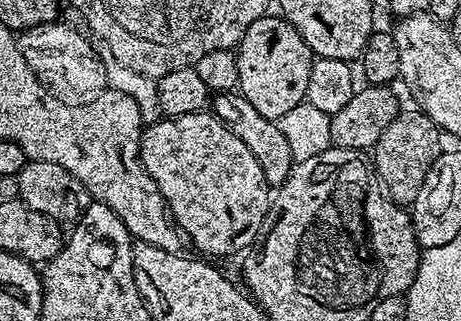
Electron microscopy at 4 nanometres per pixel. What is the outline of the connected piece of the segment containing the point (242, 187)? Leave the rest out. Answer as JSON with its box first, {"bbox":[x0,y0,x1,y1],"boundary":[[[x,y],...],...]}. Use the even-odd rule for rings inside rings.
{"bbox":[140,112,270,259],"boundary":[[[211,112],[191,113],[190,115],[178,115],[177,117],[164,117],[147,126],[140,134],[140,158],[146,167],[146,171],[150,175],[150,179],[154,179],[154,183],[158,183],[158,191],[162,191],[162,195],[166,199],[168,209],[172,212],[172,220],[176,222],[177,229],[185,238],[192,240],[192,245],[197,254],[203,255],[208,259],[217,259],[216,257],[228,257],[231,253],[237,255],[243,254],[259,238],[264,222],[270,213],[270,186],[264,171],[258,159],[250,153],[250,147],[246,147],[246,143],[242,143],[242,139],[238,139],[238,135],[234,135],[234,131],[230,131],[217,119]]]}

